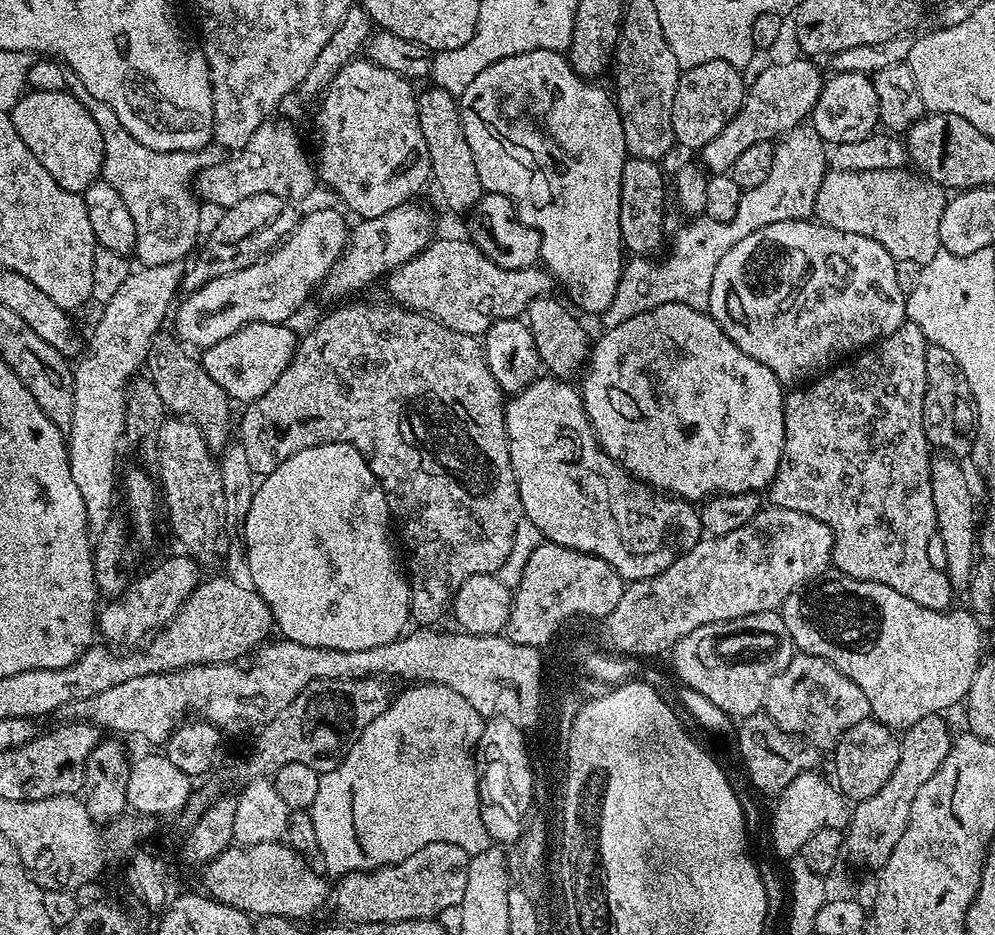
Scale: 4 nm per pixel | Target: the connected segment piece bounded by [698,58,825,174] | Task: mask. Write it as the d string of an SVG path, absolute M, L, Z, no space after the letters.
M808 58L774 62L769 69L758 75L747 85L744 101L739 110L722 126L722 134L710 138L706 146L699 149L698 160L709 173L731 173L734 162L749 146L757 142L777 141L794 127L803 125L811 117L814 102L822 90L825 77L820 76L819 63Z

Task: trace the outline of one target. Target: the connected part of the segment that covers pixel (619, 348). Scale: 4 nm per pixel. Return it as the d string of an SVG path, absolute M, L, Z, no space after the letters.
M667 304L654 306L654 310L646 310L642 314L634 314L634 318L626 318L618 326L601 331L600 341L593 343L590 348L588 363L582 372L582 379L578 384L580 401L592 423L594 434L606 454L614 458L616 464L622 465L631 476L651 484L653 488L689 502L704 502L711 497L738 495L742 492L759 493L767 489L776 477L778 462L782 458L784 449L784 397L785 385L762 362L750 358L750 354L742 354L730 338L714 322L707 311L691 308L685 304Z

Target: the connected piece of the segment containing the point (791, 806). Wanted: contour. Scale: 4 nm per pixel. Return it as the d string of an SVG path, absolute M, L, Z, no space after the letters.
M804 772L790 786L783 789L775 801L770 838L773 850L784 860L791 859L806 844L807 839L818 830L848 827L850 806L847 799L830 782L829 784L818 772Z

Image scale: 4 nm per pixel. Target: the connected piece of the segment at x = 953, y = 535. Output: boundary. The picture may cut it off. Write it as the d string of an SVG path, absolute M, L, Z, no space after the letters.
M936 454L932 457L930 466L930 494L936 507L936 535L942 538L946 546L946 568L948 580L953 589L964 590L971 585L972 573L978 563L978 520L976 524L976 504L972 501L972 488L968 485L968 476L959 459L947 454Z

